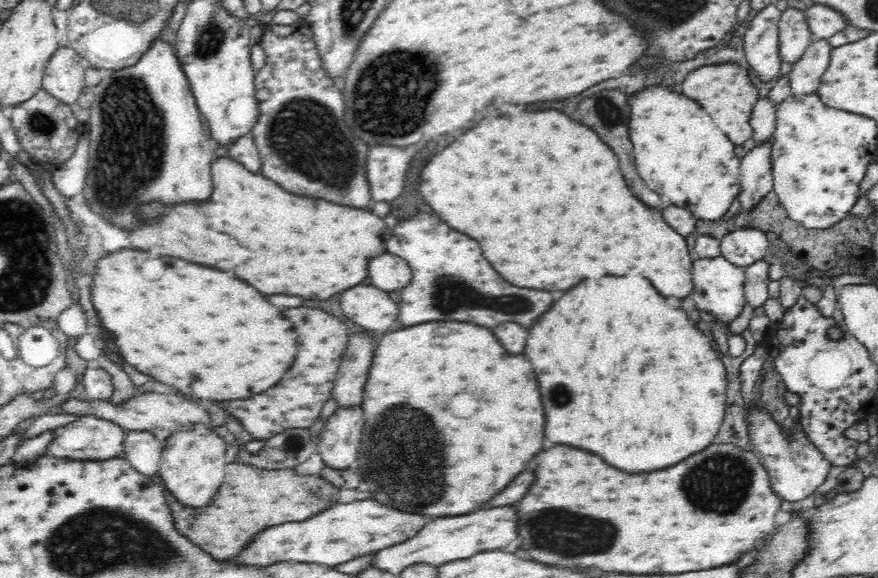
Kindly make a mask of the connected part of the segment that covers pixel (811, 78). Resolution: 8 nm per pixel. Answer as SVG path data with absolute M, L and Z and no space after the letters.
M814 39L806 52L795 62L792 69L792 90L794 94L810 94L818 89L822 76L832 62L835 46L830 39Z

